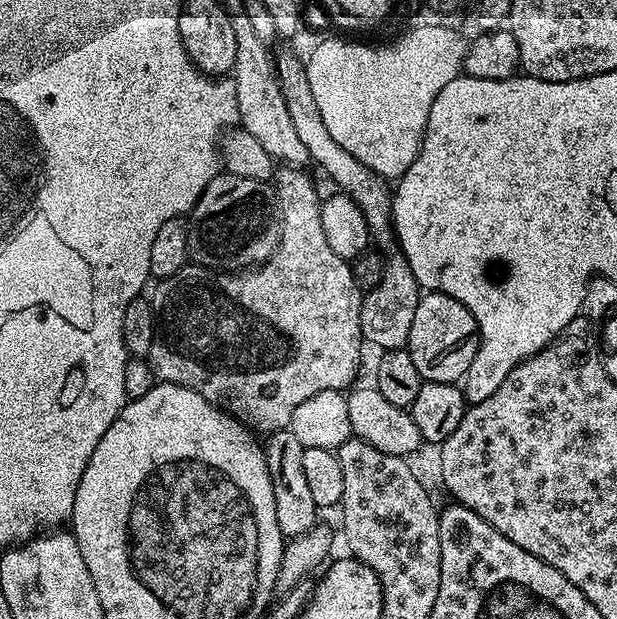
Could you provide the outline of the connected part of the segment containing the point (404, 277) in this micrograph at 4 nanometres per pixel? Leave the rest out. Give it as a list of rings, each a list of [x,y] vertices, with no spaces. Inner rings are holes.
[[[283,52],[274,57],[275,73],[281,86],[281,94],[285,94],[285,106],[289,106],[289,118],[293,118],[293,127],[305,145],[308,157],[323,167],[324,172],[340,187],[342,195],[348,196],[365,214],[365,222],[371,231],[371,239],[377,245],[383,257],[383,277],[375,288],[366,289],[361,306],[361,330],[363,339],[368,345],[376,344],[379,350],[392,348],[406,349],[409,338],[409,326],[413,326],[413,314],[417,310],[417,302],[421,289],[417,278],[413,278],[413,270],[409,270],[409,262],[400,252],[395,239],[395,225],[391,222],[391,198],[393,188],[384,177],[379,176],[369,166],[365,166],[349,150],[337,146],[333,142],[333,134],[325,126],[321,118],[321,109],[317,107],[315,87],[311,85],[311,74],[306,63],[303,64],[291,52]]]

